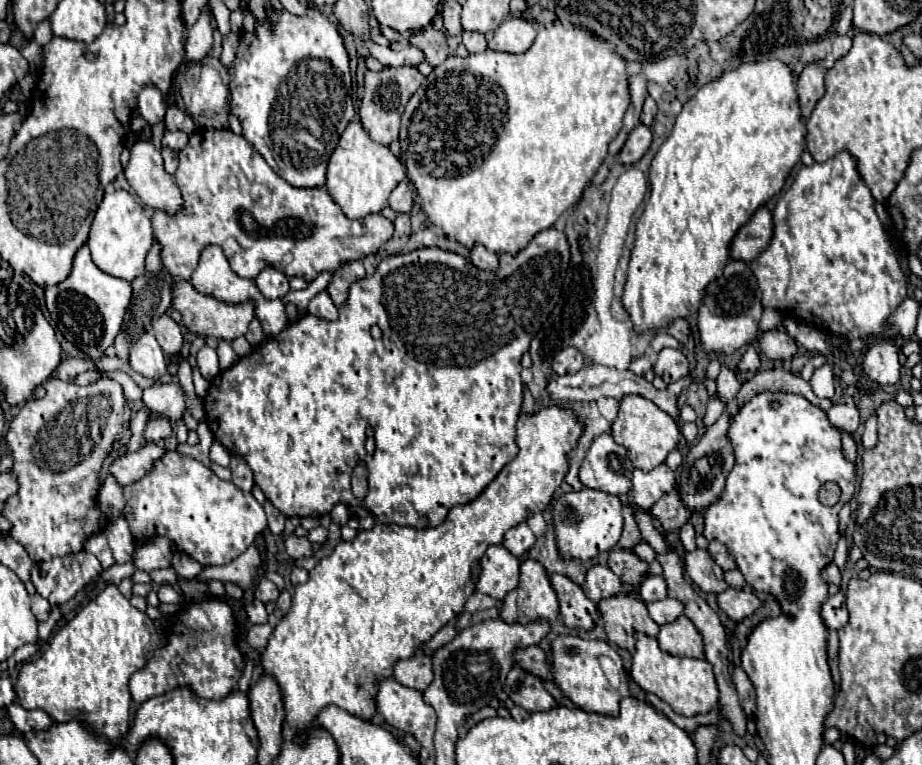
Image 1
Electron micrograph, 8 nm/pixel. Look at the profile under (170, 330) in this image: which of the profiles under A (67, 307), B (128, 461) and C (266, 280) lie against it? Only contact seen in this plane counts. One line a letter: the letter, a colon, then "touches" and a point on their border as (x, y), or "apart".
A: apart
B: apart
C: apart

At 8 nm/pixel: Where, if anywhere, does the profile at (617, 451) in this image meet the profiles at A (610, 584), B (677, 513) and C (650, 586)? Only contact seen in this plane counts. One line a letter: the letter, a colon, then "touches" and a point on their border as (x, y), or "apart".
A: apart
B: apart
C: apart

